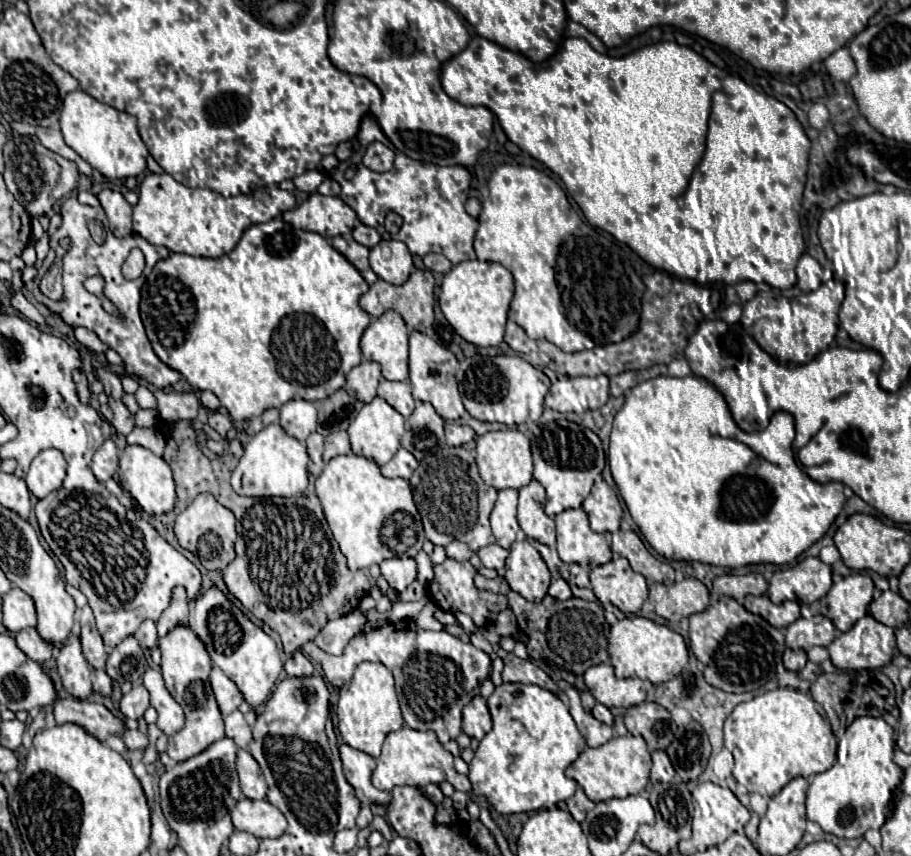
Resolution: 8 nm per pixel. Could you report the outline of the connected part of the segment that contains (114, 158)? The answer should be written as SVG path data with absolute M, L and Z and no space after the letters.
M81 89L71 91L65 97L61 111L61 133L65 137L65 143L69 143L73 151L77 151L93 169L97 169L107 179L137 177L147 169L145 159L149 153L137 133L136 119L126 112L95 101Z

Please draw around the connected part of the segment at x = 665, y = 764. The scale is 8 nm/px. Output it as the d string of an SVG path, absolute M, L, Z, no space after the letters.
M653 751L653 753L651 753L651 759L653 759L651 779L669 783L669 781L675 777L675 769L673 769L667 753L665 753L665 751Z

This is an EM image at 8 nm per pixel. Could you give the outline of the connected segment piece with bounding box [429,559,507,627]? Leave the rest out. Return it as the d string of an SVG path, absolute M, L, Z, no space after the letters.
M445 559L445 563L435 567L435 577L429 583L429 595L435 601L437 607L445 611L461 611L467 613L477 627L485 627L495 621L497 613L507 607L507 597L501 593L489 593L481 591L475 587L473 577L477 575L475 567L469 561L455 561L455 559Z

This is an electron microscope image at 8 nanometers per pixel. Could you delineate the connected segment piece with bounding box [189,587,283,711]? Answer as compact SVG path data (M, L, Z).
M211 587L199 595L189 619L191 629L205 645L213 665L221 667L225 675L237 685L243 699L257 711L259 705L267 701L279 675L283 671L283 661L279 657L275 641L265 635L257 625L253 625L239 607L235 607L219 589Z

